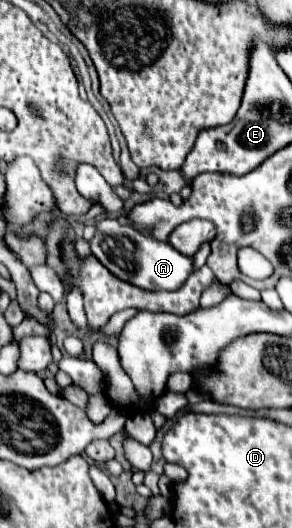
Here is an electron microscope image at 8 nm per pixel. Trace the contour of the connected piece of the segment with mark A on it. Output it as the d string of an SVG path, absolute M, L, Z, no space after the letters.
M106 218L96 224L98 232L90 240L92 254L120 280L126 280L144 290L178 290L194 272L194 258L182 256L170 242L160 242L150 234L120 224L116 218Z

